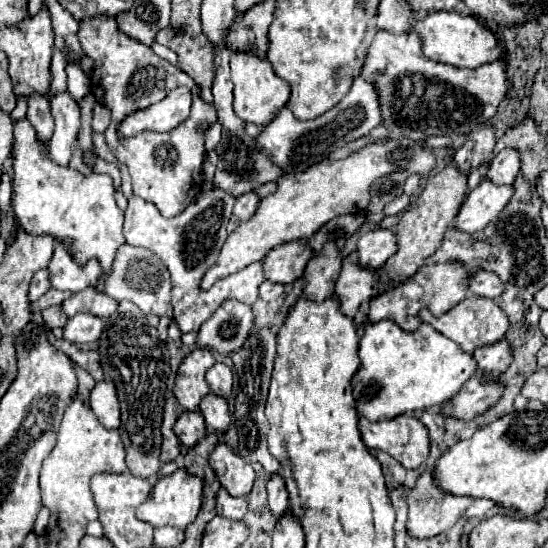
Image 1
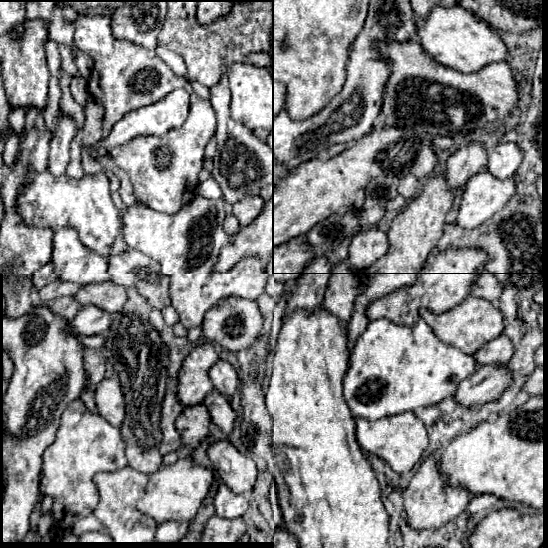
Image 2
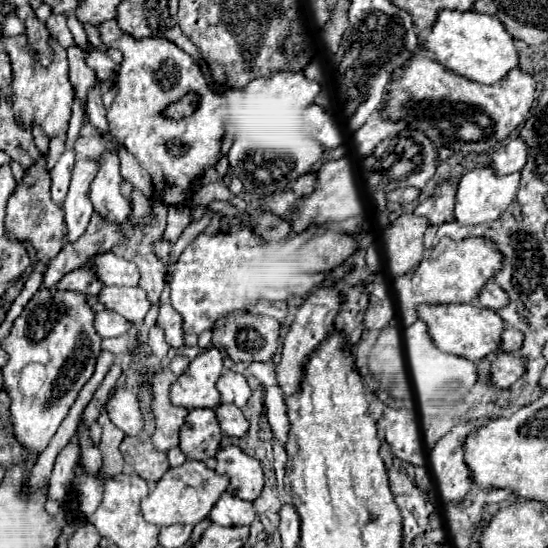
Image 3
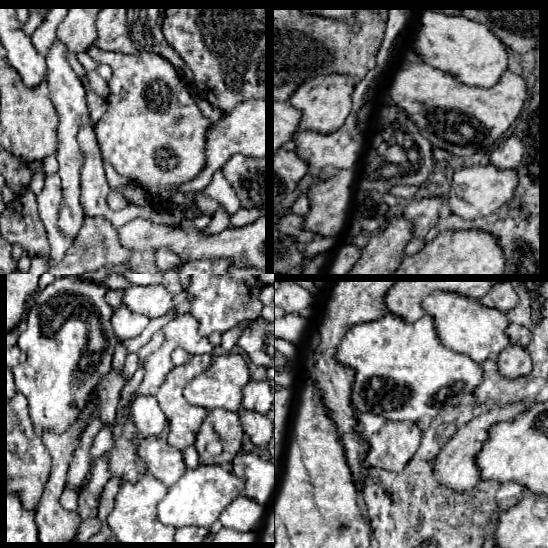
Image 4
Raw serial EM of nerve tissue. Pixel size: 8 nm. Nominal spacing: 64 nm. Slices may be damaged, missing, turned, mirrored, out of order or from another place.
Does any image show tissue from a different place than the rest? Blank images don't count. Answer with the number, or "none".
none

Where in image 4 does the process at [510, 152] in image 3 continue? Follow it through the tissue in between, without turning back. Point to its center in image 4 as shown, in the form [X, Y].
[507, 155]

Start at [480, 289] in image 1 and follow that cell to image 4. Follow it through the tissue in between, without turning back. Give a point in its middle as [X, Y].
[503, 298]

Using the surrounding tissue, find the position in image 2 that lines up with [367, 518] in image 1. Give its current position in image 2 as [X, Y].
[361, 518]

